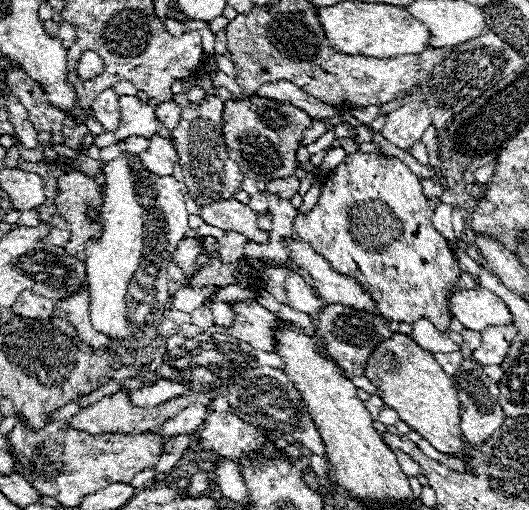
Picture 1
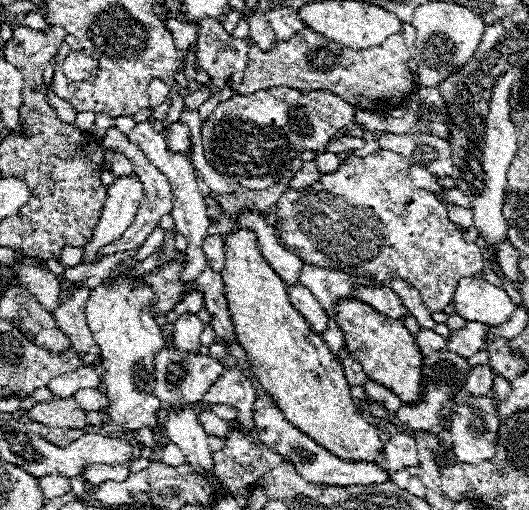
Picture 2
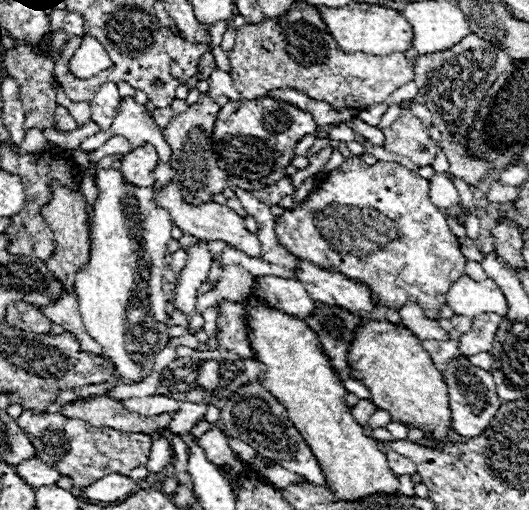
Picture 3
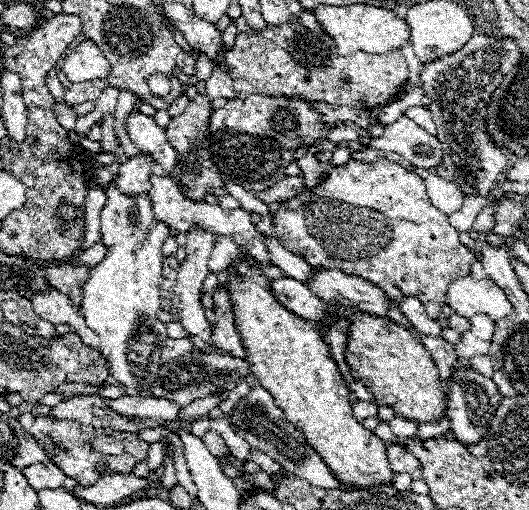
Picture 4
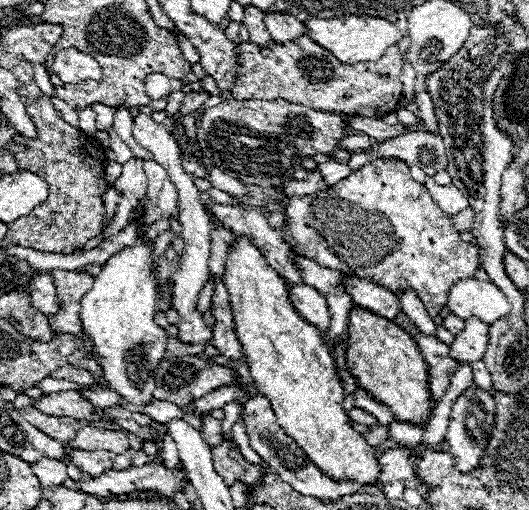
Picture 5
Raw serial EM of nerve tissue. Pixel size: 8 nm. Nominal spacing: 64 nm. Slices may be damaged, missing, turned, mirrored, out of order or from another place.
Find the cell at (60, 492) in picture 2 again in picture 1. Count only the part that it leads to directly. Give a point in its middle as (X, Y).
(16, 487)

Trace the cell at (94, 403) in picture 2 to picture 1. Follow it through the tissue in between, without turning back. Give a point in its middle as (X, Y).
(159, 393)

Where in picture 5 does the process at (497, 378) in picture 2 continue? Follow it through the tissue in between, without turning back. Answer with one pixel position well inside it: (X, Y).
(513, 498)

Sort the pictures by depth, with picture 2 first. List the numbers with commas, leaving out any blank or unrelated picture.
2, 5, 4, 3, 1

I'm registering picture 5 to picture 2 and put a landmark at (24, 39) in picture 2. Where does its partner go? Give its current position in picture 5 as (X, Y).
(11, 40)

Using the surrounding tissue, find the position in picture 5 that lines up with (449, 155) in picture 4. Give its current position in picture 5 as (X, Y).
(449, 157)

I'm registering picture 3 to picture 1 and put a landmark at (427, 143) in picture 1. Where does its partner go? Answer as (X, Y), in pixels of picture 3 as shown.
(434, 148)

